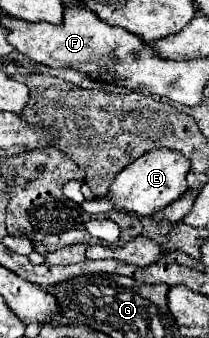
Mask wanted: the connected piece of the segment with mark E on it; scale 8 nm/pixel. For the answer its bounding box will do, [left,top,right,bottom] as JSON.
[82,150,188,216]

